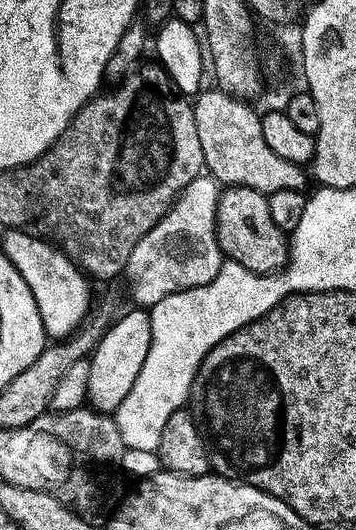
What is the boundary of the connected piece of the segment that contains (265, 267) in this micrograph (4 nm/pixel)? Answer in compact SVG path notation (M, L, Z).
M227 187L219 198L218 240L227 261L244 266L258 276L273 276L290 262L291 241L287 233L272 222L267 197L256 190Z

